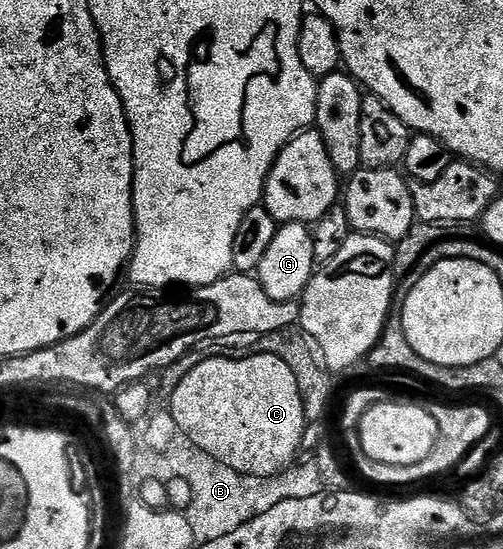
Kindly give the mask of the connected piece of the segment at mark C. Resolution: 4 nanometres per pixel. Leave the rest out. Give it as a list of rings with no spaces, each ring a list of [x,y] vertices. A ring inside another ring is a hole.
[[[250,353],[250,358],[210,358],[191,369],[179,380],[173,395],[167,398],[167,409],[173,414],[179,430],[207,456],[215,456],[227,468],[235,468],[240,474],[270,478],[288,470],[296,460],[306,428],[303,396],[295,380],[295,372],[279,360],[279,356]]]

